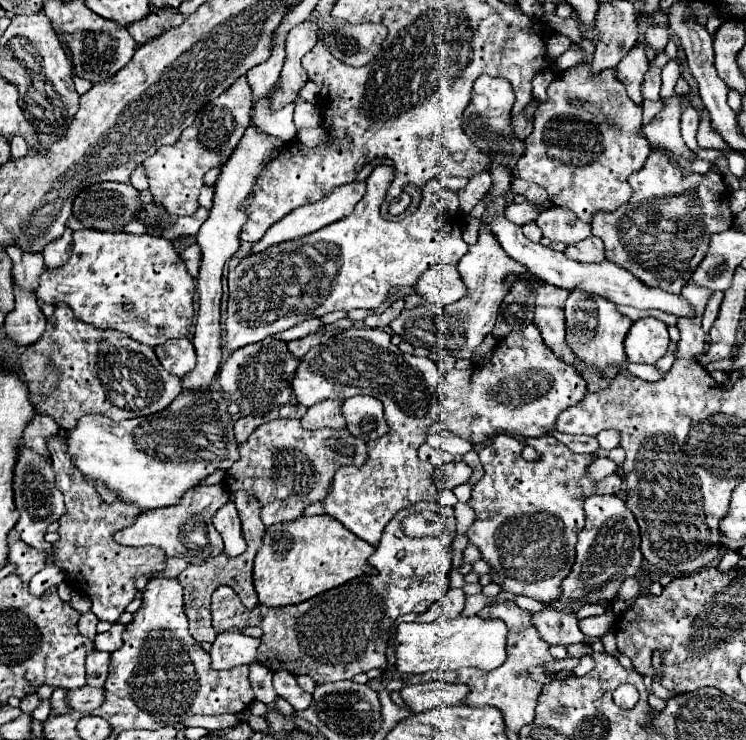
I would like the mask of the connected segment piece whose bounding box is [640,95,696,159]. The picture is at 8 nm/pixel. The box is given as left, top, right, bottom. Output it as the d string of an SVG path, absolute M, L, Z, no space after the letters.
M674 95L670 99L664 99L666 107L648 125L640 127L640 135L646 137L652 147L664 147L664 149L668 149L668 151L672 151L676 155L692 155L692 159L696 159L696 155L686 147L686 143L684 143L684 139L680 135L680 103L678 103L678 99L680 99L678 95Z

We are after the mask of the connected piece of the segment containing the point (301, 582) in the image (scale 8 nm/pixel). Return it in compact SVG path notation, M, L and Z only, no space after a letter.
M330 515L300 517L288 523L276 523L266 529L262 547L254 559L254 589L258 601L266 607L298 605L324 591L340 587L342 583L360 577L374 575L374 567L368 565L368 557L374 553L370 543L350 533L342 523Z

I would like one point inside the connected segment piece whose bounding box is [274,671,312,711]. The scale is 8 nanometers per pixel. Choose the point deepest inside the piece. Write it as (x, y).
(285, 684)

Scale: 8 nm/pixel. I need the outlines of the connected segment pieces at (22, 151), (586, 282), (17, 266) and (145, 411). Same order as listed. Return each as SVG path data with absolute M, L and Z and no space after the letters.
M12 137L10 145L12 145L12 159L14 159L14 161L28 155L28 147L26 147L26 143L24 143L22 137Z
M506 215L496 217L490 223L496 239L500 241L502 249L506 251L508 257L512 257L514 261L522 263L530 273L542 277L546 283L554 285L554 287L562 287L562 289L574 289L574 287L582 287L582 291L588 293L596 293L600 297L606 297L608 301L616 303L616 305L630 305L636 309L658 309L676 317L694 317L694 309L686 303L686 299L682 295L674 295L674 293L666 293L662 289L654 289L644 285L640 279L636 279L630 271L610 263L610 261L602 261L602 263L594 263L594 265L582 265L578 261L572 261L568 257L564 257L560 251L552 251L550 247L544 247L542 243L534 243L528 241L522 235L522 227L514 225L506 219Z
M16 245L8 247L6 253L12 259L12 279L18 281L20 287L36 291L38 279L40 279L42 271L46 269L42 255L40 253L26 253Z
M56 303L54 307L56 307L56 311L52 315L52 321L48 321L42 341L30 345L30 349L26 349L20 355L20 363L22 363L24 381L28 383L28 389L30 389L32 407L40 415L54 417L54 421L60 425L62 431L70 433L76 427L78 419L88 413L98 413L112 421L152 415L152 413L168 407L174 401L174 397L178 397L178 393L182 391L180 379L166 373L164 369L160 369L160 361L156 359L156 353L152 347L138 343L138 341L126 337L124 333L110 331L110 329L98 329L98 327L78 321L66 303Z

